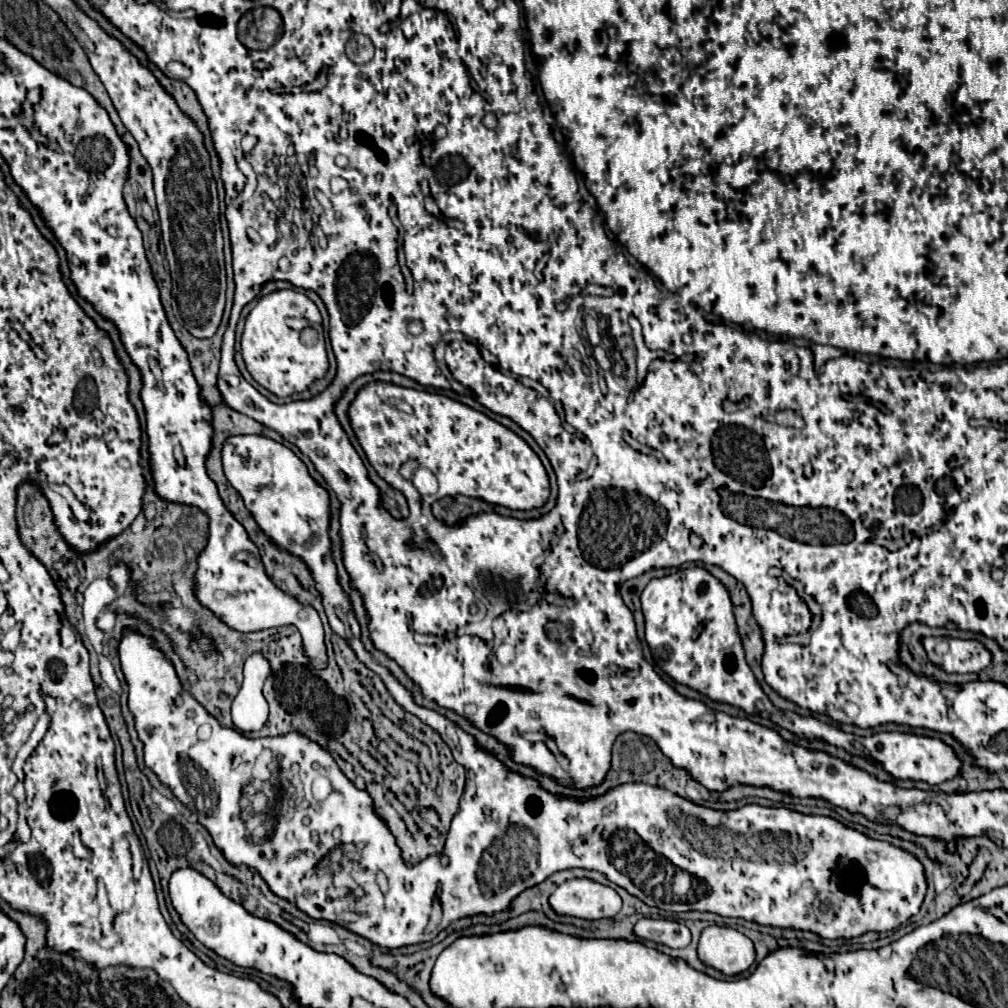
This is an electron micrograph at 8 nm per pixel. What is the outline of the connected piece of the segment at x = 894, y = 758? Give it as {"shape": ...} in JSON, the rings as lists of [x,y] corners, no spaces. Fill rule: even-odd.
{"shape":[[[881,732],[863,737],[863,745],[867,748],[867,758],[879,762],[881,768],[897,780],[923,780],[927,784],[941,784],[955,778],[961,768],[955,752],[937,738],[901,732]]]}

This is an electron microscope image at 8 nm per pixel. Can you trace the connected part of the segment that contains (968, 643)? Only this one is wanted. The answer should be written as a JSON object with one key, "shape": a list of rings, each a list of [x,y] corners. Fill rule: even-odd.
{"shape":[[[925,638],[923,646],[927,652],[927,658],[949,674],[951,672],[965,674],[971,670],[983,670],[991,660],[991,654],[977,640],[947,638],[945,642],[949,644],[945,654],[943,654],[943,638]],[[985,658],[987,658],[987,664],[985,664]]]}

